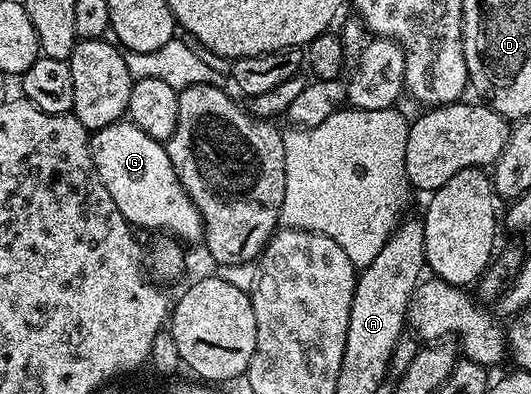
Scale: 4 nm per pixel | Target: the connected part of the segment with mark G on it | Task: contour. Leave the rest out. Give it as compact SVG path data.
M122 120L102 130L94 130L89 140L89 151L95 172L99 180L103 180L103 188L111 192L115 208L123 212L130 226L162 230L162 235L182 244L200 243L204 239L205 225L201 213L199 208L195 208L191 196L187 196L183 184L179 184L179 176L175 176L168 149L147 136L143 128Z

